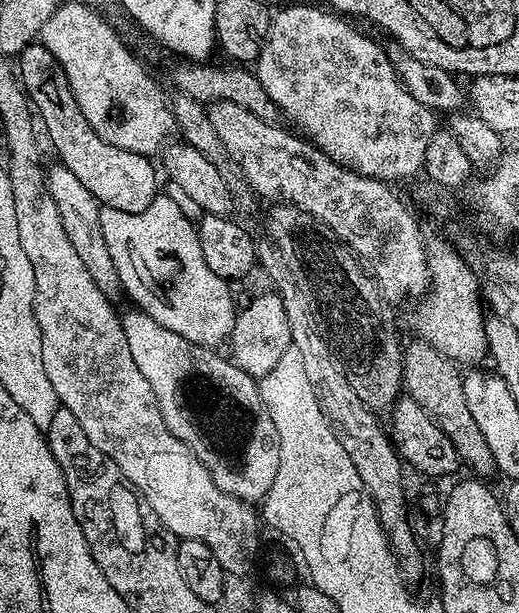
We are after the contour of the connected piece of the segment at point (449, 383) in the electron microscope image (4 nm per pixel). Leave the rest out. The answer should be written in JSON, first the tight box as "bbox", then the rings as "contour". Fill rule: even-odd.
{"bbox":[401,339,494,475],"contour":[[[414,339],[409,346],[407,344],[404,346],[401,372],[404,392],[411,399],[415,399],[415,403],[419,403],[419,407],[423,407],[427,415],[431,415],[431,419],[440,427],[443,435],[451,439],[460,464],[470,465],[477,472],[474,474],[477,475],[494,472],[491,447],[487,447],[483,433],[479,431],[471,410],[467,408],[467,398],[463,395],[463,383],[461,382],[462,370],[448,357],[444,357],[433,345],[428,345],[420,339]]]}

